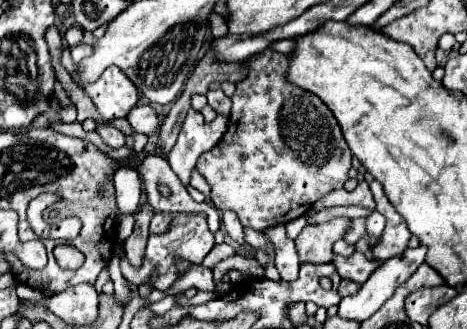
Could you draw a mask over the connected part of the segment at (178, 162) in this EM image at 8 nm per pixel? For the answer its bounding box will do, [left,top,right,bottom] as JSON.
[168,109,228,185]

